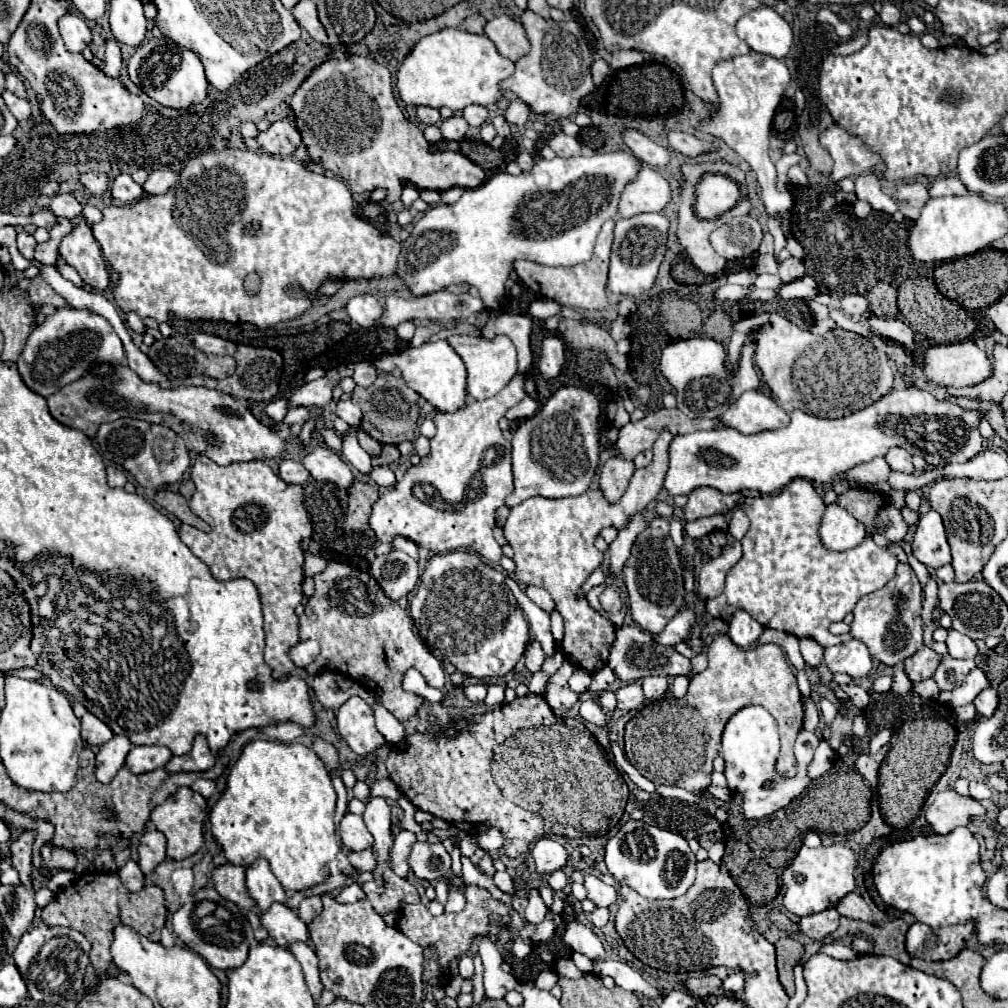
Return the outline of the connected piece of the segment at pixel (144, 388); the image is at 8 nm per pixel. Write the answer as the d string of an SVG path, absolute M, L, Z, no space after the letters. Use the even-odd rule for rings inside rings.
M119 365L111 377L87 375L79 381L73 381L53 393L49 399L51 415L69 427L83 431L89 439L97 437L99 425L107 421L117 421L119 417L141 419L147 423L163 425L173 429L183 437L187 449L213 459L217 465L247 463L253 459L281 459L287 451L287 441L281 439L275 431L261 425L247 407L247 401L205 387L161 387L157 383L143 381L127 365ZM217 407L235 407L237 415L227 415Z

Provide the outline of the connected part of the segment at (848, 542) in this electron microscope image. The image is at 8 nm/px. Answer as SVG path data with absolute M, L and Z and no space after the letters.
M839 503L827 505L819 533L821 533L823 545L833 551L853 549L867 537L865 525L861 521L857 521Z

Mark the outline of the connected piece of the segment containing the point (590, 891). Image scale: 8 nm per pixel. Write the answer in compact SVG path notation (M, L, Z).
M585 875L585 883L583 885L587 889L587 899L591 899L597 907L609 907L617 899L617 889L605 885L595 875Z

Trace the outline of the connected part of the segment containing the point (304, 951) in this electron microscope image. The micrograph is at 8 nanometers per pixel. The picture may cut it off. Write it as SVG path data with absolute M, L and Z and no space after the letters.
M291 943L289 949L297 957L297 961L301 963L301 969L303 969L303 975L305 975L305 983L307 983L313 999L317 1001L321 991L323 991L323 985L319 981L319 969L317 969L317 955L315 955L315 951L307 943Z

